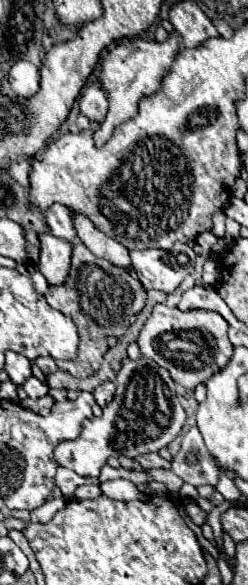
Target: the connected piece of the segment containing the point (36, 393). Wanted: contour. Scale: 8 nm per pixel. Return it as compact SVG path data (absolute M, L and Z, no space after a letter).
M31 376L31 378L23 384L23 390L25 390L31 398L39 398L39 396L45 396L49 388L47 388L45 382L41 382L41 380L37 380L35 376Z

